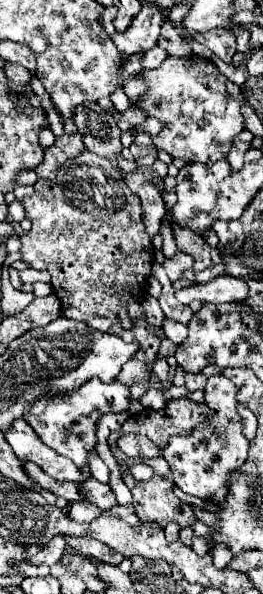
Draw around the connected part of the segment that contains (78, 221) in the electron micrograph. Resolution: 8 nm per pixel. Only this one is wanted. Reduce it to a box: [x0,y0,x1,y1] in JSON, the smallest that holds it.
[21,149,161,363]

